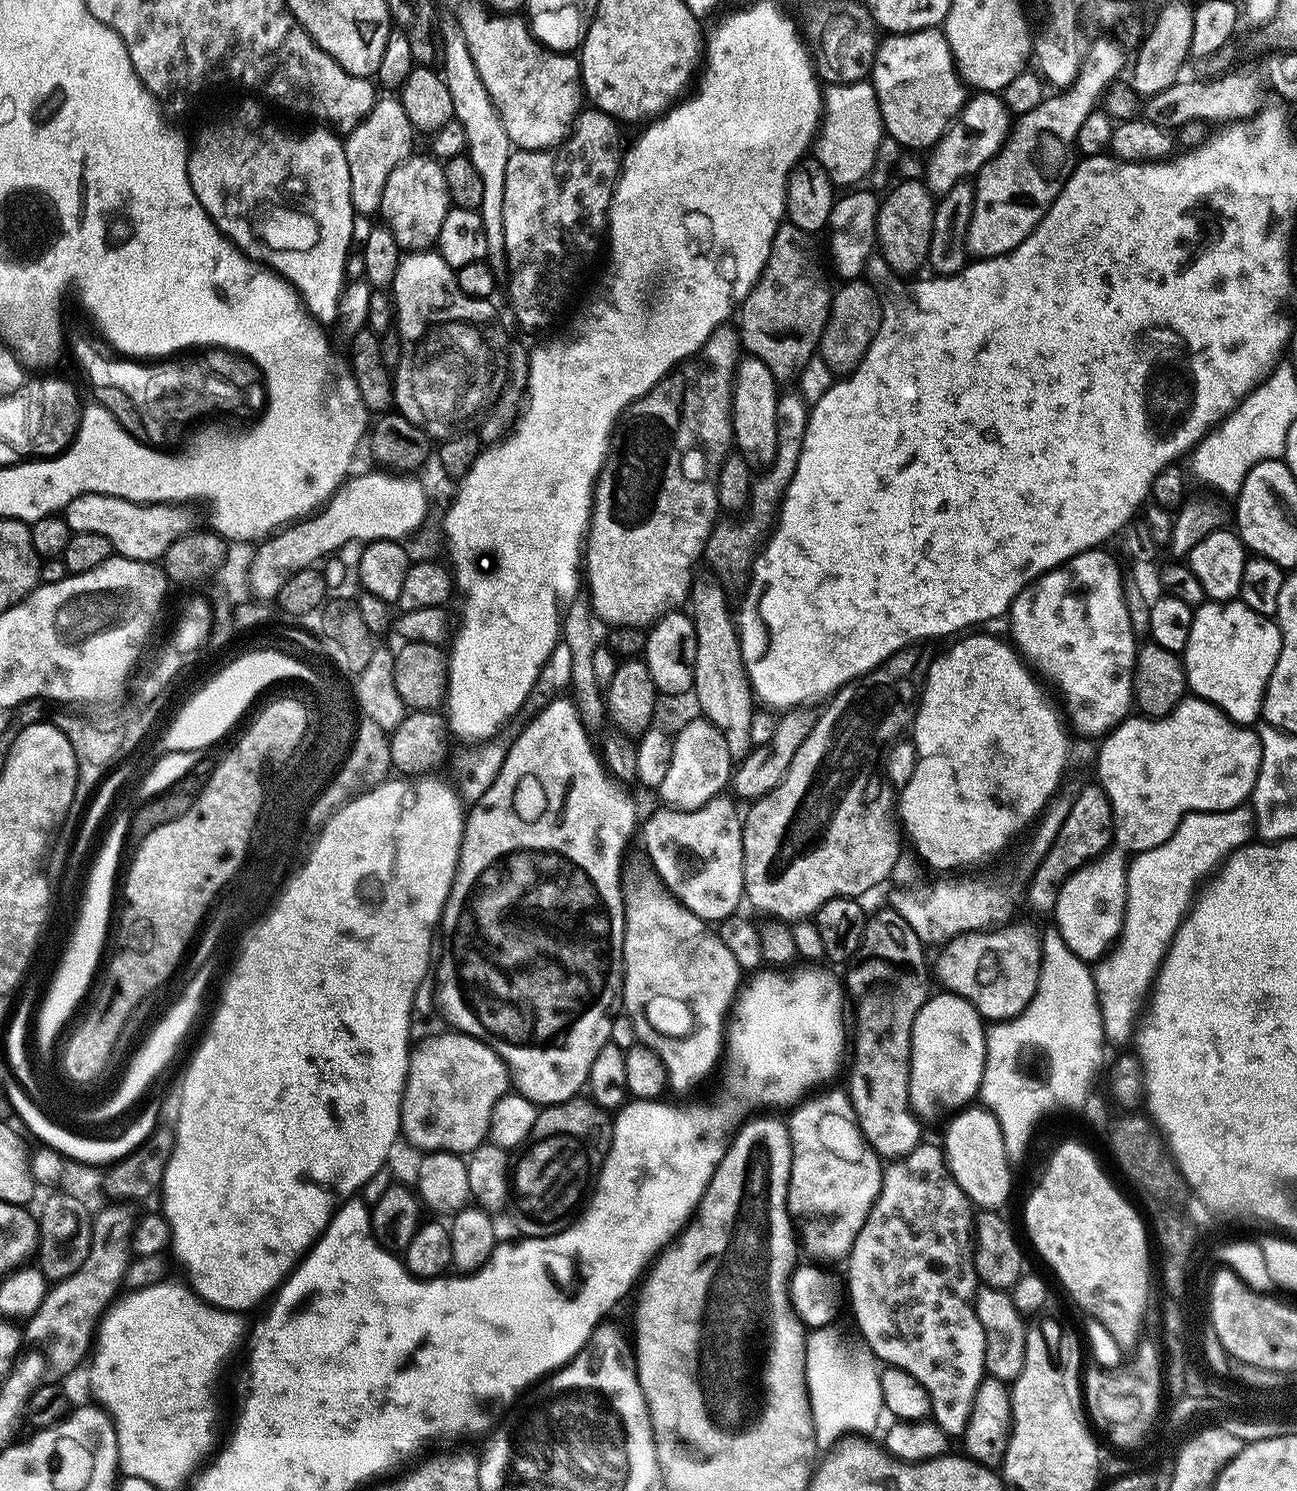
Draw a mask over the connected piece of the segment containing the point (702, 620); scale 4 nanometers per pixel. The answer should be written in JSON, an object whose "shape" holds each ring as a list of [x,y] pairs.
{"shape":[[[700,578],[693,579],[692,590],[688,593],[687,603],[690,605],[690,615],[696,626],[696,657],[694,658],[694,697],[700,703],[700,708],[703,715],[706,719],[714,725],[719,732],[724,733],[726,738],[726,750],[730,750],[730,758],[734,762],[739,762],[745,760],[752,753],[754,747],[752,738],[751,738],[751,718],[754,711],[754,693],[752,690],[752,683],[748,681],[748,671],[744,668],[744,659],[742,658],[742,650],[740,649],[740,634],[737,628],[737,625],[734,623],[734,616],[728,613],[728,602],[730,599],[729,595],[726,593],[726,590],[721,587],[721,585],[712,578],[707,578],[708,580],[700,580]]]}

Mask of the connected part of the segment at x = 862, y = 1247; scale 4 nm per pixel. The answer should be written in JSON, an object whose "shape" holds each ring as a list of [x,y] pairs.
{"shape":[[[921,1142],[916,1148],[897,1156],[891,1161],[892,1165],[884,1168],[884,1177],[878,1198],[862,1226],[858,1230],[858,1238],[854,1238],[854,1246],[846,1257],[848,1264],[848,1284],[846,1280],[846,1300],[852,1303],[852,1316],[856,1319],[856,1328],[861,1332],[863,1343],[875,1354],[877,1361],[893,1368],[906,1370],[906,1374],[914,1374],[922,1386],[926,1386],[926,1394],[930,1394],[932,1407],[931,1419],[949,1438],[963,1437],[968,1425],[968,1415],[974,1406],[974,1398],[978,1386],[986,1379],[984,1363],[986,1362],[986,1334],[982,1334],[982,1322],[978,1322],[975,1299],[978,1287],[976,1261],[974,1259],[974,1205],[968,1196],[960,1189],[958,1182],[948,1168],[948,1161],[944,1159],[944,1149],[939,1143],[927,1144]]]}

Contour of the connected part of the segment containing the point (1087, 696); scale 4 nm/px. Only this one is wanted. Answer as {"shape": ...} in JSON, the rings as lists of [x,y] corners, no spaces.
{"shape":[[[1092,548],[1052,568],[1027,584],[1010,609],[1011,643],[1060,691],[1071,731],[1095,738],[1107,736],[1133,711],[1132,675],[1138,647],[1126,610],[1125,577],[1120,576],[1119,562],[1104,551]]]}

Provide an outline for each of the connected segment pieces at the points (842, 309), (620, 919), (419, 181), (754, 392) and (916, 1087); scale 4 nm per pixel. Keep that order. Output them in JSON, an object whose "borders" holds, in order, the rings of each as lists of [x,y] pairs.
{"borders":[[[[849,279],[840,285],[841,288],[837,287],[832,294],[832,306],[828,310],[824,333],[820,336],[818,356],[830,366],[832,373],[843,378],[859,366],[870,342],[876,337],[881,307],[876,292],[863,279]]],[[[564,698],[549,699],[545,703],[548,705],[517,734],[516,741],[507,745],[498,778],[494,778],[490,790],[467,809],[456,877],[439,922],[442,936],[444,932],[444,953],[441,956],[439,953],[440,969],[434,972],[434,996],[439,1011],[441,1008],[445,1018],[452,1023],[449,1025],[455,1031],[478,1038],[500,1055],[515,1091],[537,1106],[561,1104],[579,1097],[587,1085],[590,1066],[594,1066],[594,1058],[598,1058],[598,1050],[613,1039],[612,1023],[622,1012],[624,998],[624,886],[620,855],[628,839],[638,832],[635,799],[624,789],[627,787],[610,774],[597,749],[596,752],[592,749],[593,737],[584,729],[572,700],[560,699]]],[[[413,154],[390,173],[390,178],[386,178],[378,216],[384,219],[381,220],[383,227],[402,250],[423,252],[435,245],[449,207],[443,163],[428,154]]],[[[741,359],[736,365],[736,378],[732,385],[732,439],[734,448],[753,469],[764,470],[774,462],[780,445],[776,425],[778,381],[760,360]]],[[[940,990],[929,995],[918,1010],[910,1054],[910,1102],[921,1121],[947,1117],[971,1105],[980,1095],[986,1054],[986,1024],[980,1012],[964,997]]]]}

